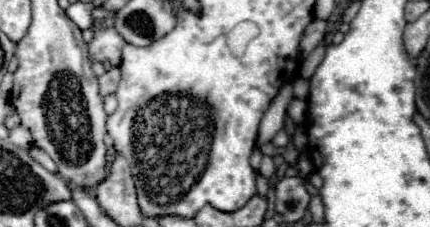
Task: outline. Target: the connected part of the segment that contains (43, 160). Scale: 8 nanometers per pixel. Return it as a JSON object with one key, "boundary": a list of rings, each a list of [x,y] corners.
{"boundary":[[[31,147],[31,149],[29,149],[29,153],[31,153],[31,155],[33,155],[33,159],[35,159],[37,163],[41,163],[45,169],[49,169],[51,173],[57,173],[57,165],[55,165],[55,161],[53,161],[45,151]]]}

